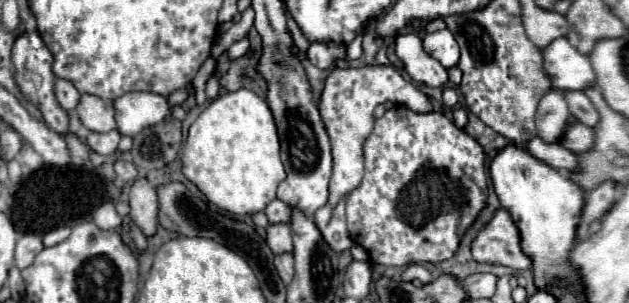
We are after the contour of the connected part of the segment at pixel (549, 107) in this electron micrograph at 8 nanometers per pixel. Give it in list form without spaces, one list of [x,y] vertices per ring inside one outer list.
[[[550,89],[538,103],[538,111],[536,111],[538,137],[548,143],[556,143],[558,137],[564,133],[568,117],[570,117],[570,109],[566,105],[562,91]]]

